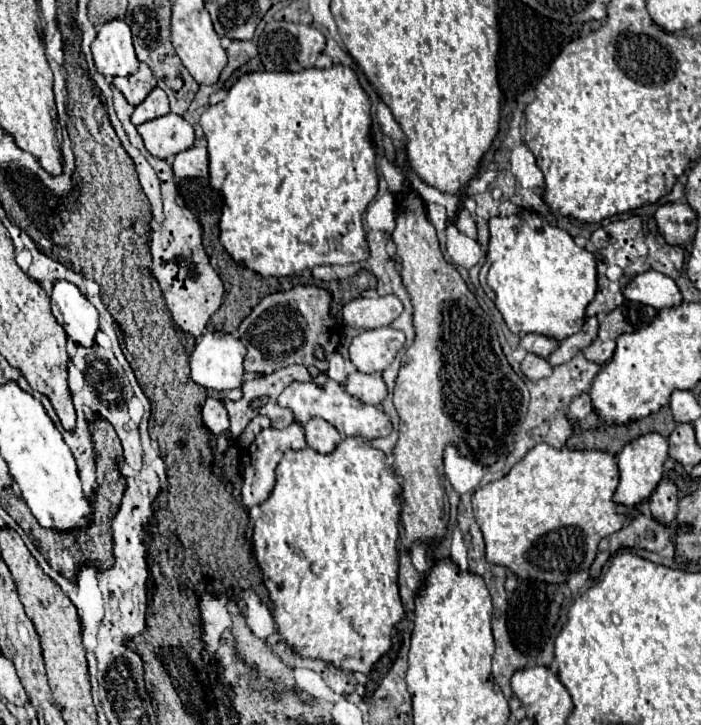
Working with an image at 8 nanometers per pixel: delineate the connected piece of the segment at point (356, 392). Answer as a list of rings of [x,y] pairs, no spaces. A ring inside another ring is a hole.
[[[353,369],[349,371],[347,381],[343,383],[343,389],[351,397],[355,397],[355,399],[359,399],[367,405],[381,405],[385,395],[387,395],[387,389],[385,389],[385,383],[383,383],[381,375],[359,373],[359,371],[353,371]]]

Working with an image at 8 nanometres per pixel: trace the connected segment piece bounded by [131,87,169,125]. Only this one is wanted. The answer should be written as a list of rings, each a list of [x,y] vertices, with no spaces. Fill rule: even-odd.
[[[155,87],[147,99],[143,103],[139,103],[131,115],[131,123],[133,125],[141,125],[145,121],[151,121],[155,117],[161,117],[161,115],[167,115],[169,113],[169,101],[167,101],[167,95],[163,93],[163,89]]]

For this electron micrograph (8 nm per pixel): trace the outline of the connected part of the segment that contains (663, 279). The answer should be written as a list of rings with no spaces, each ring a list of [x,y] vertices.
[[[649,269],[647,273],[635,275],[625,289],[625,297],[635,303],[651,305],[659,311],[683,303],[677,283],[671,277],[653,269]]]

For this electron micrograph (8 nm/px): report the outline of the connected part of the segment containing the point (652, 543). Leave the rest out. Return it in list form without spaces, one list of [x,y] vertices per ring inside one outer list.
[[[641,513],[639,517],[635,517],[633,521],[629,521],[621,531],[603,537],[599,543],[599,553],[589,569],[591,579],[597,579],[601,573],[601,567],[607,561],[607,551],[615,553],[619,549],[647,549],[647,551],[655,551],[659,553],[665,545],[671,543],[671,539],[675,537],[675,525],[673,527],[665,527],[659,521],[655,521],[649,513]]]

